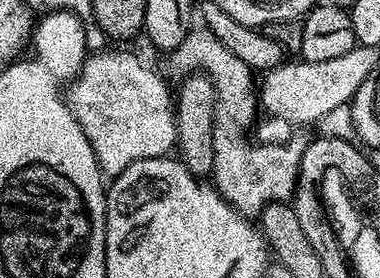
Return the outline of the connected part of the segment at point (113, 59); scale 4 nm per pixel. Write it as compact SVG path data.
M107 49L105 52L94 52L87 57L82 63L82 67L74 75L69 83L68 89L68 105L72 116L76 120L76 124L80 124L80 128L84 128L84 136L88 136L88 144L92 144L92 152L98 161L98 167L103 172L103 175L113 176L124 172L124 168L128 168L128 164L136 164L136 160L144 160L145 158L161 158L169 155L175 149L178 140L178 129L174 123L174 108L175 103L172 101L172 90L166 87L166 82L153 70L150 66L145 66L140 59L134 54L129 54L126 50Z

